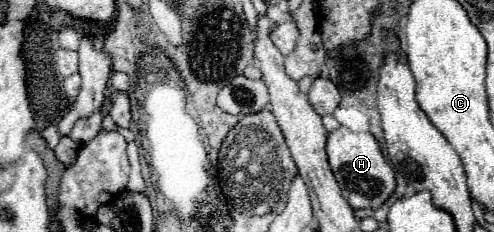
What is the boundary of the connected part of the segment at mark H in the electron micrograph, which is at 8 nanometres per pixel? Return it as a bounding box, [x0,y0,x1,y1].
[326,126,396,208]

